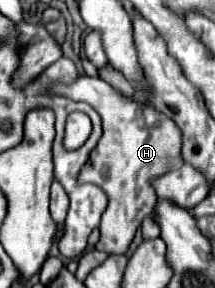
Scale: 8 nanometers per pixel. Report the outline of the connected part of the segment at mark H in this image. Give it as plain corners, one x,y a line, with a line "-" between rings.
80,73
70,85
60,81
52,83
50,91
72,101
90,103
102,117
104,135
92,151
90,161
80,171
80,181
94,183
108,195
108,207
102,215
100,241
96,243
96,249
104,253
126,255
142,219
154,213
156,193
150,185
150,179
168,173
182,161
180,129
166,115
136,103
136,99
122,97
106,81
92,79
84,73

